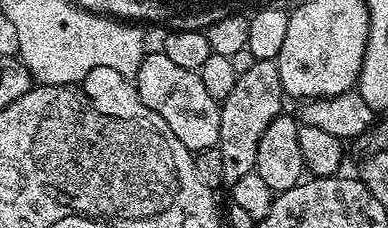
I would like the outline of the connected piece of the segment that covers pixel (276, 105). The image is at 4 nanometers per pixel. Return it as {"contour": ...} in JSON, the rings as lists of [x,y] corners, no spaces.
{"contour":[[[257,59],[248,71],[238,75],[234,89],[221,103],[218,147],[222,154],[222,174],[225,185],[234,185],[241,177],[255,171],[260,139],[275,116],[282,112],[282,101],[284,101],[284,95],[277,61]]]}

